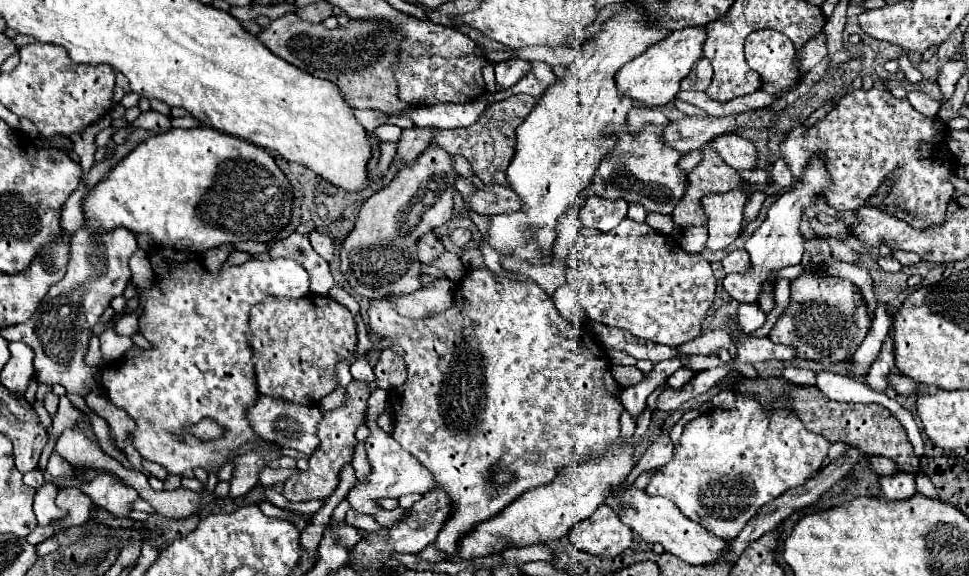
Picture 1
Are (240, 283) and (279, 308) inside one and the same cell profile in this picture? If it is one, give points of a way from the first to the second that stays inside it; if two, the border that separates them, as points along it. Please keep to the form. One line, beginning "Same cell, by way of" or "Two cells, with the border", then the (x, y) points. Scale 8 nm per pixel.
Two cells, with the border (257, 385), (254, 363), (252, 362), (255, 352), (249, 338), (250, 310), (270, 296), (291, 300), (302, 299), (310, 294)

